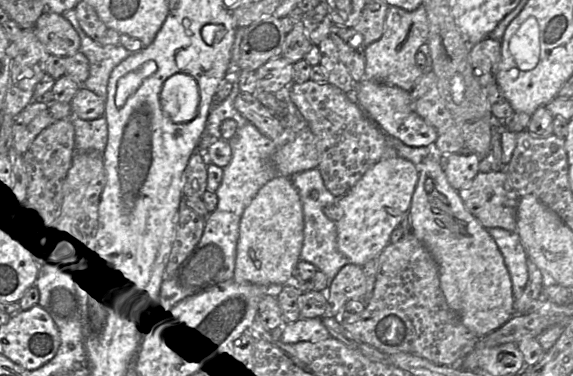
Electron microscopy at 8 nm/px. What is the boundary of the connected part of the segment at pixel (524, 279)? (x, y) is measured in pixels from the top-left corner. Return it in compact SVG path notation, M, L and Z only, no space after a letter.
M502 228L487 229L495 241L508 269L514 299L519 299L528 282L527 255L518 233Z

